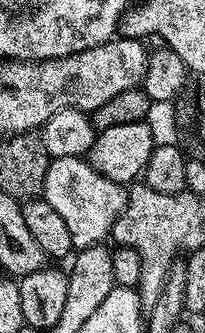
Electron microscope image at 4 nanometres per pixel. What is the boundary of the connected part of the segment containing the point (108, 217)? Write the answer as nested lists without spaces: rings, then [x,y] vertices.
[[[57,156],[49,159],[42,199],[58,210],[62,222],[70,230],[73,249],[95,248],[108,240],[117,220],[128,207],[130,192],[123,184],[115,184],[100,176],[87,159]]]

